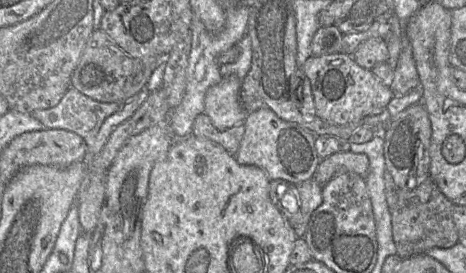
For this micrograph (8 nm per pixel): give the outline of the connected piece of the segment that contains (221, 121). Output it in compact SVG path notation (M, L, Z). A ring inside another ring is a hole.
M236 75L223 77L221 81L211 86L204 99L204 113L211 119L213 125L219 130L226 130L238 124L244 123L247 112L240 101L240 89L242 81Z

